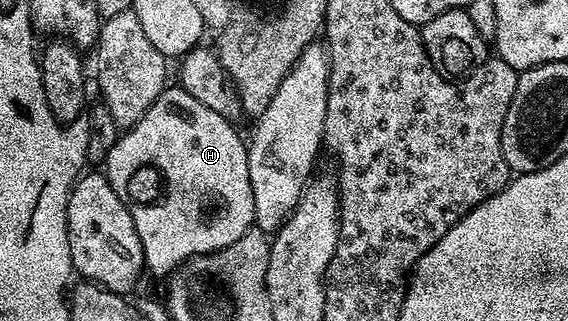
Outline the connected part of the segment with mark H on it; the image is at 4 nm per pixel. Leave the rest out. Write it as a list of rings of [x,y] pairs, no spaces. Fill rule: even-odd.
[[[168,86],[163,89],[163,93],[145,110],[145,114],[131,128],[126,129],[120,135],[119,141],[109,150],[105,161],[105,175],[107,181],[117,190],[117,198],[125,202],[129,214],[133,218],[133,226],[137,226],[137,238],[141,238],[141,250],[143,251],[143,263],[148,273],[166,278],[179,267],[186,264],[194,256],[206,256],[209,252],[216,252],[225,246],[233,246],[237,238],[241,238],[246,232],[252,231],[255,222],[255,211],[253,210],[253,186],[249,182],[249,158],[247,157],[247,144],[239,137],[236,125],[225,119],[217,110],[209,110],[209,106],[201,106],[197,98],[193,98],[178,86]]]

